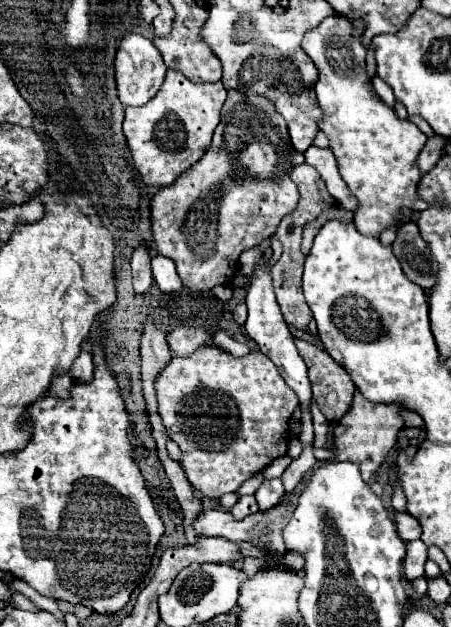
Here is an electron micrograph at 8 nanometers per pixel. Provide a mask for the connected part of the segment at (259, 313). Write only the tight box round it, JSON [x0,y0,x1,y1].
[245,254,311,404]

